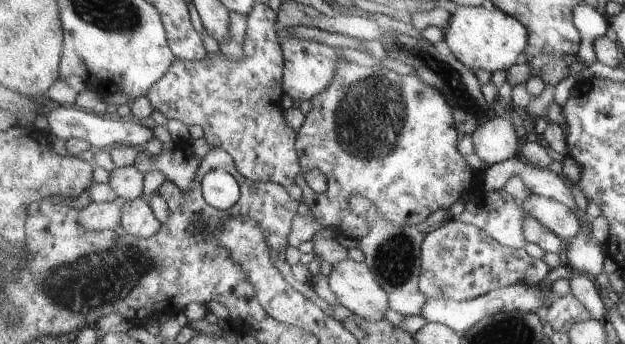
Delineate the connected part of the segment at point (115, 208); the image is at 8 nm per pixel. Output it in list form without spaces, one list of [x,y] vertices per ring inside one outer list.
[[[117,197],[111,202],[91,202],[77,210],[77,222],[86,230],[113,231],[121,225],[125,201]]]

